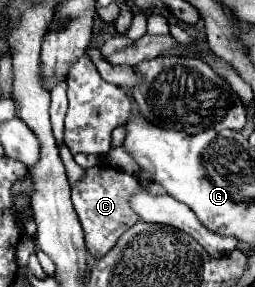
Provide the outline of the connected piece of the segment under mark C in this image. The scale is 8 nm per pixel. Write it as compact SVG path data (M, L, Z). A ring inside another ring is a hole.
M109 166L89 168L85 178L71 188L73 208L85 230L85 244L93 258L103 258L115 246L119 236L139 220L139 216L129 206L129 198L137 194L139 188L141 188L141 182L137 176L109 168Z

